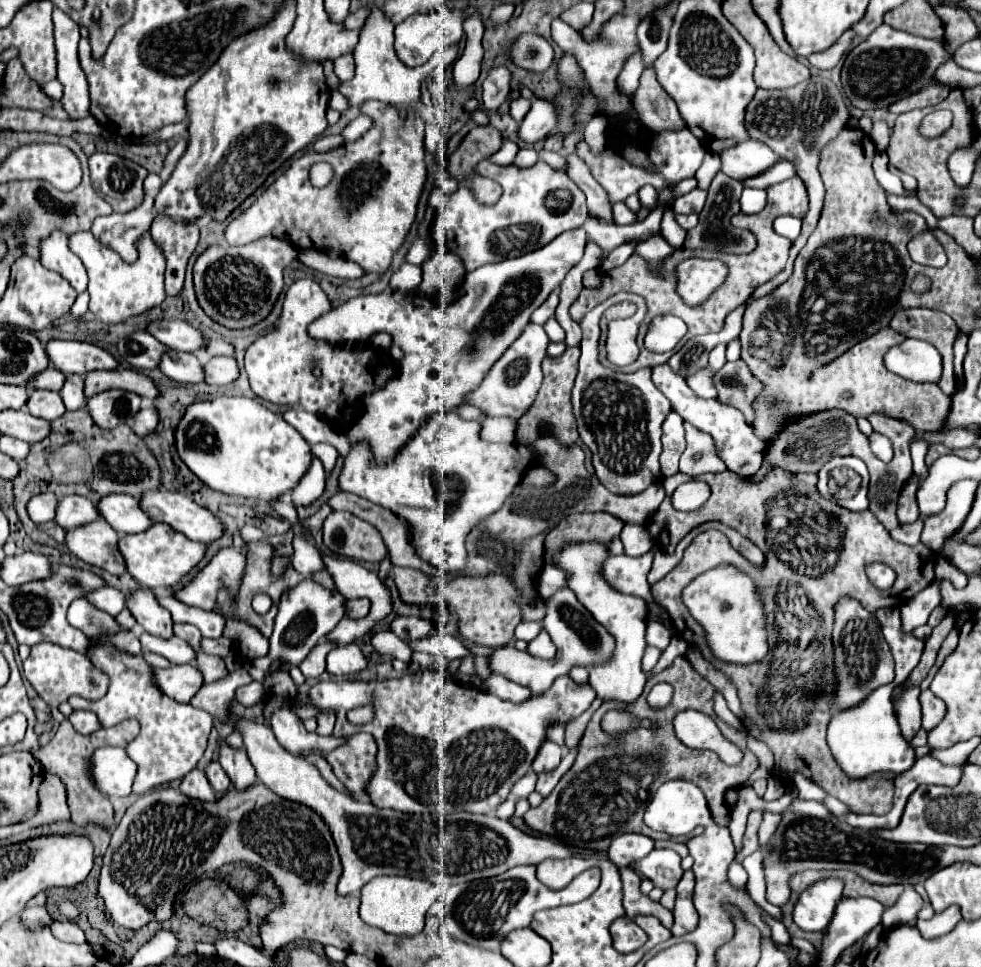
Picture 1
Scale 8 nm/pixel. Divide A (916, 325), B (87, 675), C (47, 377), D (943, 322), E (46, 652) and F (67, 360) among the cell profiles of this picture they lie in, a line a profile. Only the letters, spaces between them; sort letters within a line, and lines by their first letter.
A D
B E
C
F

